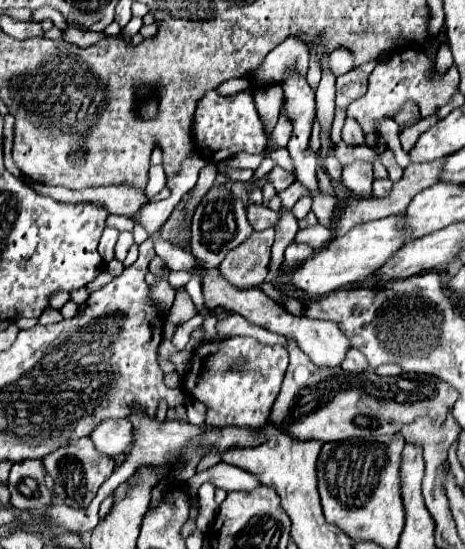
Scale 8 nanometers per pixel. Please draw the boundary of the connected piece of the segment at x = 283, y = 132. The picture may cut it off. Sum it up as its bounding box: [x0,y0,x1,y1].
[263,101,291,157]

